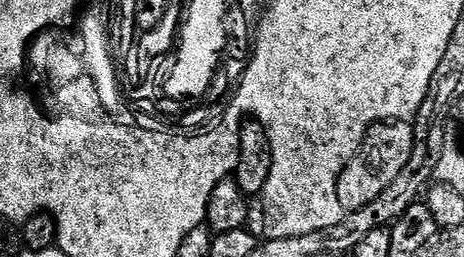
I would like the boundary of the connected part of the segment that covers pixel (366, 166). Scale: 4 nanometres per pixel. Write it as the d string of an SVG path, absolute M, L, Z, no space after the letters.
M381 122L369 131L367 142L342 173L338 184L338 194L342 201L352 209L366 208L388 190L392 183L404 175L409 168L418 133L411 122Z

